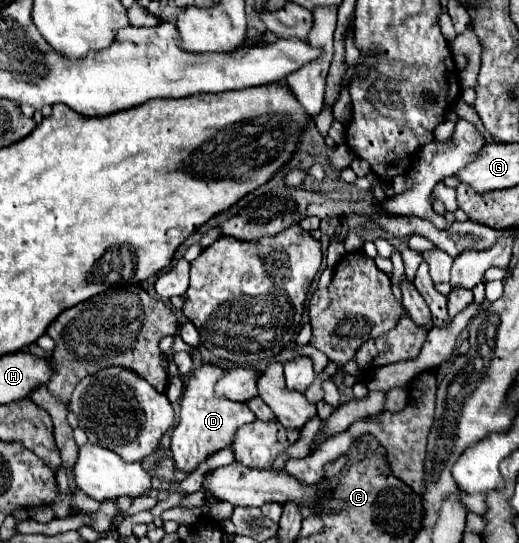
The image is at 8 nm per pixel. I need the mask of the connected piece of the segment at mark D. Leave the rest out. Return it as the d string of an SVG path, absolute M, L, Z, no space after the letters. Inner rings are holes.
M202 364L200 368L196 368L192 372L192 376L186 384L186 390L182 394L180 422L172 430L172 454L174 454L176 466L182 474L194 472L208 454L228 448L236 428L256 420L256 416L244 402L232 402L228 398L218 398L214 394L214 386L224 374L226 374L226 370L216 364Z

